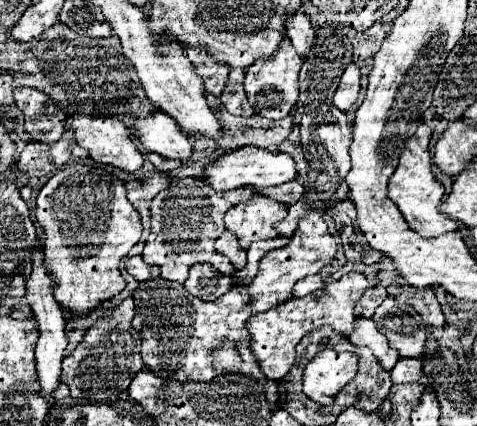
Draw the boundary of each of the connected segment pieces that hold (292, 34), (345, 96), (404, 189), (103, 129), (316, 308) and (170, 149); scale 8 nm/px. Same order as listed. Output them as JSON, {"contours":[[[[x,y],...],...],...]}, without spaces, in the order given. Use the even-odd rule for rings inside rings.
{"contours":[[[[296,13],[286,21],[286,35],[292,41],[294,49],[304,57],[314,47],[314,29],[310,25],[310,19],[304,13]]],[[[348,65],[346,71],[342,73],[340,85],[334,93],[334,105],[340,111],[348,111],[354,105],[358,91],[360,91],[360,69],[356,65]]],[[[420,123],[416,133],[408,139],[408,143],[400,155],[398,167],[388,183],[388,197],[398,205],[400,213],[404,215],[410,229],[414,229],[422,237],[438,237],[448,231],[458,231],[458,223],[440,211],[442,197],[444,197],[444,185],[432,173],[432,157],[430,157],[430,149],[428,149],[430,139],[432,139],[430,127]]],[[[76,113],[76,115],[72,115],[72,129],[74,129],[74,135],[76,135],[78,143],[84,149],[88,149],[88,153],[90,153],[90,157],[94,161],[100,161],[100,163],[106,163],[106,165],[114,165],[114,167],[124,169],[128,173],[134,173],[144,165],[144,155],[134,145],[132,131],[120,119],[114,119],[114,117],[92,119],[88,115]]],[[[350,271],[342,279],[330,283],[330,285],[324,285],[322,289],[310,293],[308,297],[302,297],[302,299],[292,297],[286,303],[270,309],[266,313],[252,315],[248,319],[248,331],[252,335],[250,347],[256,355],[256,359],[260,361],[262,373],[274,381],[282,379],[290,371],[290,367],[294,365],[296,345],[312,329],[320,329],[324,325],[330,325],[336,333],[350,337],[354,331],[354,323],[356,323],[354,307],[356,307],[358,299],[362,297],[367,285],[367,279],[360,271]]],[[[160,111],[148,119],[136,119],[134,133],[150,153],[160,153],[176,161],[188,161],[192,157],[192,143],[180,133],[174,119]]]]}

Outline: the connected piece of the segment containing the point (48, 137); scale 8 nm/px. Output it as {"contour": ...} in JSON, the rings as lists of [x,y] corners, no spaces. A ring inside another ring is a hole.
{"contour":[[[18,87],[14,89],[14,99],[24,115],[24,131],[32,135],[30,139],[56,143],[62,137],[66,131],[66,115],[50,95],[34,87]]]}

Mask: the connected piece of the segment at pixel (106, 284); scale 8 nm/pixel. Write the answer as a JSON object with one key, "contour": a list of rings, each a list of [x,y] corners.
{"contour":[[[70,163],[40,189],[36,219],[44,229],[44,263],[56,279],[54,299],[72,315],[88,313],[126,287],[120,263],[140,241],[142,223],[126,199],[124,181],[100,167]]]}

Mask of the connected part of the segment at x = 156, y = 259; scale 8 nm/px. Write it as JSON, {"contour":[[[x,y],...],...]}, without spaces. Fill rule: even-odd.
{"contour":[[[202,177],[176,179],[170,187],[160,191],[150,203],[152,231],[144,245],[144,261],[160,267],[160,277],[176,283],[188,279],[188,271],[196,263],[210,263],[220,273],[232,275],[234,265],[230,259],[214,249],[214,241],[224,233],[224,213],[228,207],[248,201],[252,197],[250,187],[240,187],[236,191],[212,191]]]}

